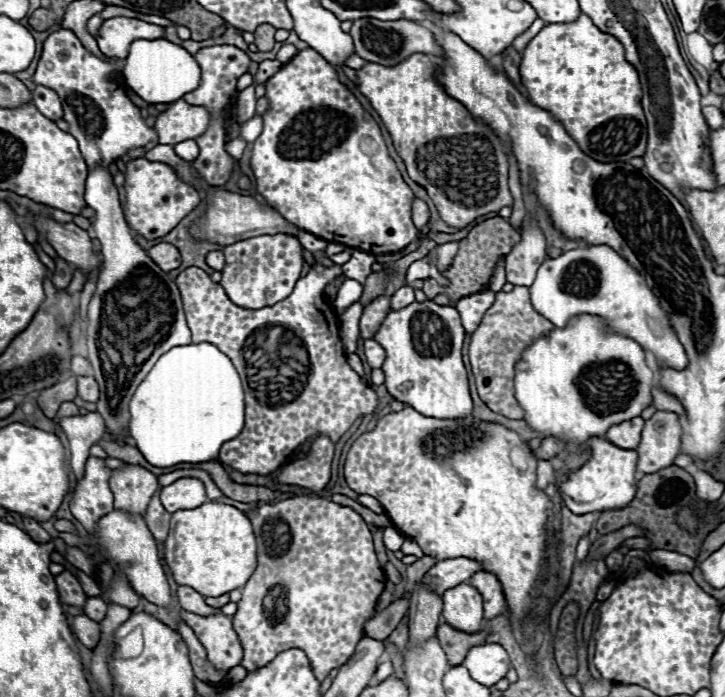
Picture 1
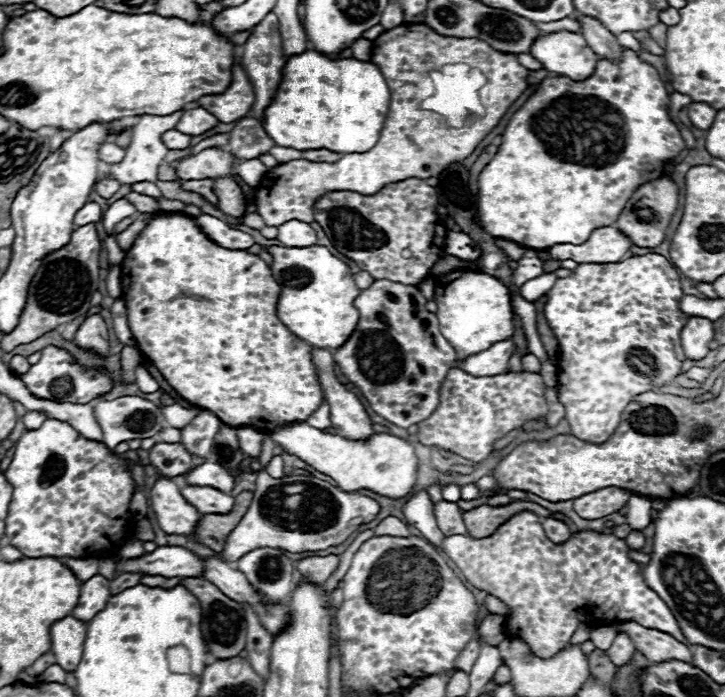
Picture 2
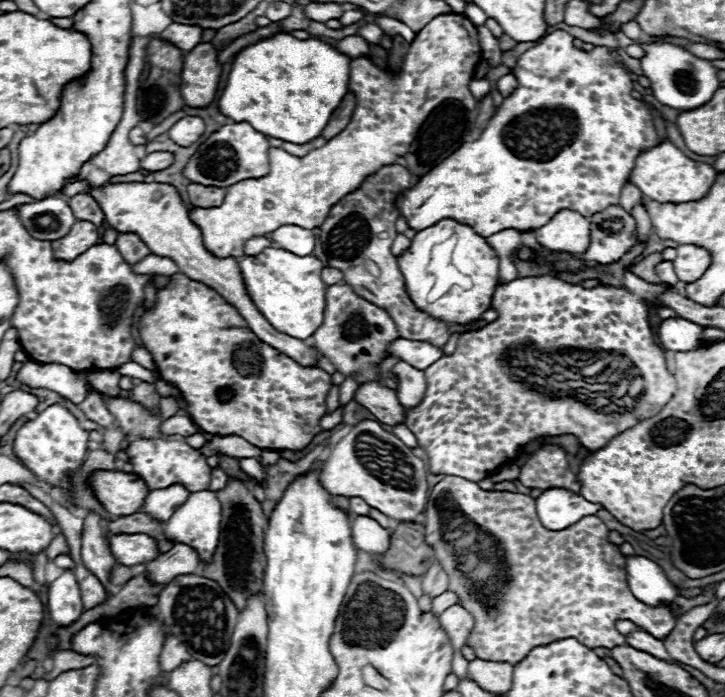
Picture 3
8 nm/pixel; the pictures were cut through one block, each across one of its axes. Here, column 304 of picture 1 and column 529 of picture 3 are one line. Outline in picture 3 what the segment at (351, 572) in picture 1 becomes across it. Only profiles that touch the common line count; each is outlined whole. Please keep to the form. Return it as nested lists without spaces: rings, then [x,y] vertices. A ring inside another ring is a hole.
[[[446,476],[442,482],[438,482],[432,488],[432,492],[428,496],[428,504],[426,504],[426,542],[436,550],[436,560],[440,562],[442,570],[450,578],[450,590],[454,590],[460,596],[462,606],[476,620],[474,630],[472,630],[472,634],[468,638],[468,646],[474,648],[476,658],[480,658],[480,660],[508,662],[512,666],[516,666],[520,660],[524,660],[532,648],[546,646],[546,644],[552,644],[552,642],[558,642],[558,640],[564,640],[564,638],[574,638],[580,644],[586,644],[588,648],[608,648],[608,650],[612,650],[616,646],[622,646],[624,644],[624,636],[616,630],[616,620],[630,620],[630,622],[634,622],[636,626],[644,628],[646,632],[650,632],[654,638],[660,638],[660,640],[664,640],[674,630],[678,618],[672,614],[670,604],[648,606],[648,604],[644,604],[644,602],[640,602],[638,598],[632,596],[632,592],[628,588],[628,580],[626,580],[626,570],[624,570],[626,556],[620,552],[620,548],[616,544],[612,544],[608,540],[608,532],[610,530],[606,528],[606,524],[598,516],[584,516],[582,520],[578,520],[570,528],[564,528],[564,530],[558,530],[558,532],[546,530],[540,524],[538,516],[536,516],[536,502],[534,502],[534,498],[530,498],[526,494],[518,494],[518,492],[490,492],[490,490],[482,490],[476,482],[470,482],[470,480],[464,480],[464,478],[458,478],[458,476]]]

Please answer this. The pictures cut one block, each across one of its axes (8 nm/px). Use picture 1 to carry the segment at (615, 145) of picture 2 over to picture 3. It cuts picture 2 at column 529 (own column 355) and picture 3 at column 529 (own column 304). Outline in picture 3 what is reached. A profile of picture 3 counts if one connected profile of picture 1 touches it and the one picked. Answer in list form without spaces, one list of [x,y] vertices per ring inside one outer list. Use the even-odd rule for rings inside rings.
[[[554,30],[554,32],[548,34],[540,44],[536,44],[536,46],[530,48],[530,50],[526,50],[526,52],[518,58],[518,64],[516,64],[514,70],[512,70],[512,74],[514,74],[516,80],[518,80],[518,86],[516,86],[516,90],[514,90],[508,98],[504,98],[504,102],[500,104],[500,108],[496,110],[496,114],[494,114],[492,120],[488,122],[488,126],[486,126],[486,130],[482,132],[482,136],[480,136],[476,142],[466,142],[466,144],[462,144],[452,156],[448,156],[448,158],[442,160],[438,166],[434,166],[426,176],[420,178],[420,182],[418,182],[414,188],[410,188],[402,198],[398,198],[396,206],[398,206],[400,214],[408,220],[410,228],[414,228],[414,230],[420,232],[420,230],[426,230],[426,228],[438,224],[440,220],[456,220],[456,222],[460,222],[460,224],[470,226],[470,228],[472,228],[474,232],[478,232],[480,236],[488,238],[488,236],[492,236],[492,234],[496,234],[496,232],[502,232],[502,230],[508,230],[508,228],[522,230],[522,232],[542,228],[542,226],[548,224],[548,222],[554,218],[554,214],[560,212],[560,210],[574,210],[574,212],[578,212],[578,214],[590,218],[590,216],[594,216],[596,212],[602,212],[602,210],[606,210],[608,206],[612,206],[612,204],[616,204],[616,202],[620,200],[620,192],[622,192],[624,184],[628,182],[628,176],[630,176],[630,172],[632,172],[632,168],[634,168],[634,162],[636,162],[638,154],[640,154],[642,150],[650,150],[650,148],[658,146],[656,126],[654,126],[654,122],[652,122],[652,116],[650,116],[648,108],[646,108],[640,100],[632,98],[634,82],[632,82],[632,78],[630,78],[630,72],[628,72],[626,64],[616,62],[616,60],[612,58],[612,54],[610,54],[610,48],[606,48],[606,46],[596,46],[594,50],[586,52],[586,50],[576,48],[572,40],[574,40],[574,38],[572,38],[568,32],[564,32],[564,30]]]

